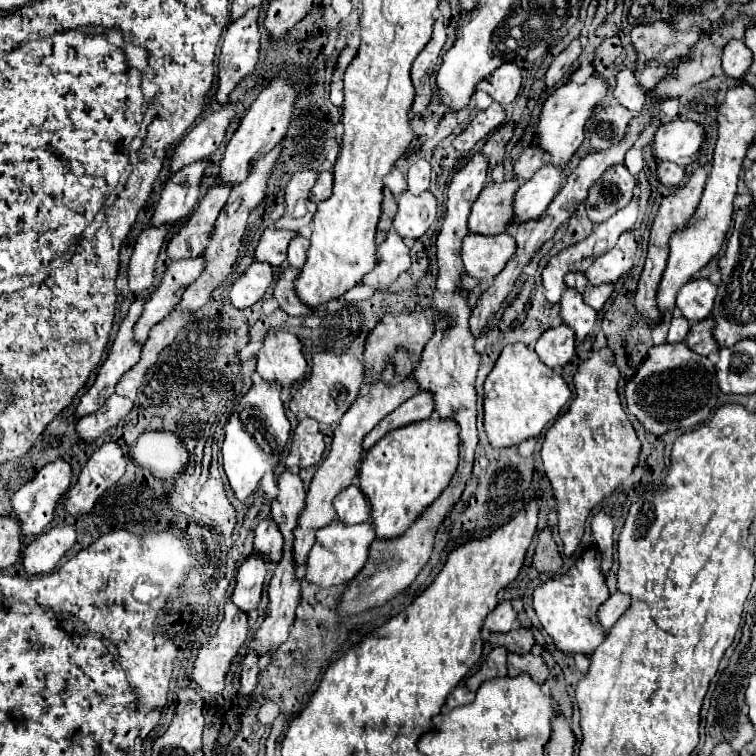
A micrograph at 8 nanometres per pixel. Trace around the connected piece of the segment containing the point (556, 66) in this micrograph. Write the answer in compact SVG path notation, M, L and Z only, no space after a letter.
M574 40L566 50L562 50L554 62L550 64L548 72L546 72L546 88L554 88L554 84L560 84L560 80L564 78L564 74L570 70L572 62L580 56L580 42Z

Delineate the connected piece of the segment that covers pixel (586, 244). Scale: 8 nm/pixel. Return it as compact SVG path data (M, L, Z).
M632 198L632 202L630 202L626 208L618 210L612 218L608 218L608 222L598 224L596 230L594 230L586 240L582 240L582 242L578 242L578 244L574 244L574 246L568 246L568 248L560 250L556 256L552 256L550 262L546 264L546 268L542 270L542 282L544 282L544 288L546 288L546 300L552 302L552 304L560 302L560 296L562 296L562 292L566 290L566 286L564 286L564 276L566 276L568 272L588 270L590 264L592 264L598 256L606 254L608 250L612 250L612 248L616 246L618 236L620 236L622 232L634 228L636 218L638 218L638 198Z

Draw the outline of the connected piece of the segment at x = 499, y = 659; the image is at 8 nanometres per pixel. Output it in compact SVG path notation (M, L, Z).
M494 648L486 660L482 662L482 666L464 680L464 686L470 690L470 692L476 692L478 686L484 682L484 680L490 680L490 678L496 678L496 676L506 676L506 654L508 650L506 648Z

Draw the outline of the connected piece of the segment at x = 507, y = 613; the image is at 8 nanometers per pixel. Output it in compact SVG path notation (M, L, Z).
M504 600L488 614L484 626L490 628L492 632L508 632L512 628L512 624L516 622L516 618L518 618L518 614L512 608L512 602Z

